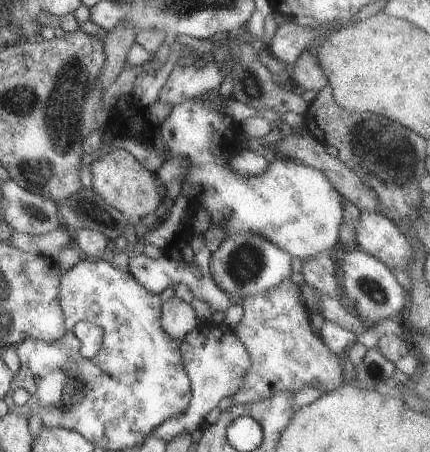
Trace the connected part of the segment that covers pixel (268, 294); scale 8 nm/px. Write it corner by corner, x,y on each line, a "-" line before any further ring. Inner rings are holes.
285,278
263,293
242,298
240,306
242,317
232,333
247,351
251,365
245,371
239,391
230,397
232,405
258,402
279,391
294,394
315,387
328,392
341,383
344,369
340,368
338,357
325,347
320,335
311,331
310,312
301,303
301,293
293,281

